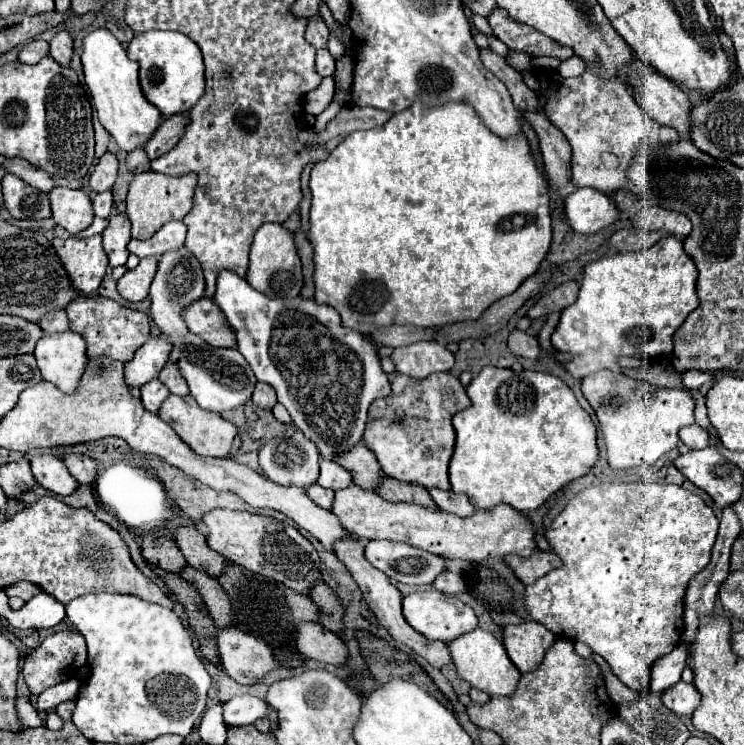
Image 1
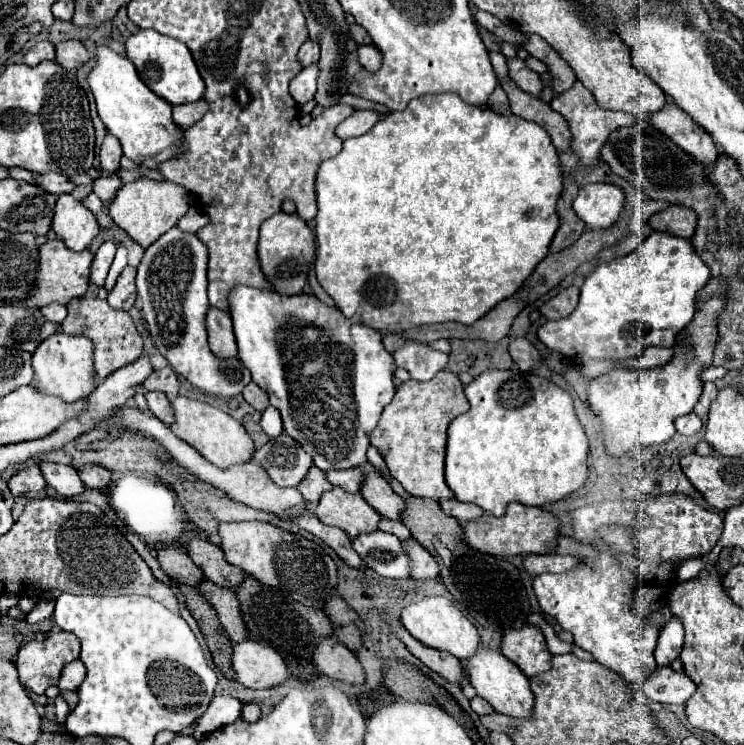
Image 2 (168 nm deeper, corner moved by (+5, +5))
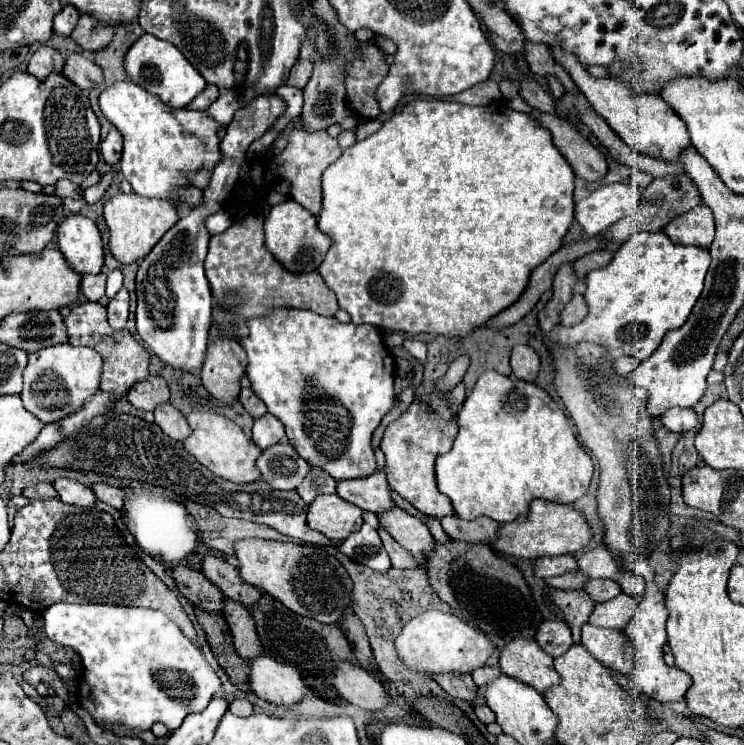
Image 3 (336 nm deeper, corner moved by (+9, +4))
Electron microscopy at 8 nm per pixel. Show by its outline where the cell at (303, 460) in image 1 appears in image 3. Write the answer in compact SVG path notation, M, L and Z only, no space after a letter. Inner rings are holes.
M279 443L261 453L257 459L257 469L273 489L289 491L297 489L297 485L309 473L311 465L301 459L289 443Z

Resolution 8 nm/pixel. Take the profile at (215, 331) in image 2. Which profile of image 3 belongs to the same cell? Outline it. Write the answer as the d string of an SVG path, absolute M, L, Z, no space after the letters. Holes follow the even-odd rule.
M215 337L205 355L205 363L199 371L201 385L207 393L221 403L235 403L241 391L241 377L245 375L247 353L235 339Z

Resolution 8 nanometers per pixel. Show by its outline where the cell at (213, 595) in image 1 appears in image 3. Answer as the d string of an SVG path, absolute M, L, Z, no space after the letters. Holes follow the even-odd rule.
M225 599L225 609L223 609L223 617L227 619L231 633L233 633L233 643L237 653L251 661L255 657L263 655L263 647L259 643L257 631L255 631L255 621L249 613L249 609L245 609L241 603Z

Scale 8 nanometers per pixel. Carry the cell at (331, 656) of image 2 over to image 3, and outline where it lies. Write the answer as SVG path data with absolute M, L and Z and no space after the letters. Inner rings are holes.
M341 663L335 671L335 689L349 703L365 711L381 711L389 705L389 693L383 683L357 663Z

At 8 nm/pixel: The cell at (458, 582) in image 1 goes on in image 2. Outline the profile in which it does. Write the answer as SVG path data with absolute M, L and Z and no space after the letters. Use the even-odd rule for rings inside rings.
M405 540L403 542L405 546L405 552L411 556L413 560L413 570L411 570L411 576L415 580L439 580L439 566L435 562L435 558L415 540Z

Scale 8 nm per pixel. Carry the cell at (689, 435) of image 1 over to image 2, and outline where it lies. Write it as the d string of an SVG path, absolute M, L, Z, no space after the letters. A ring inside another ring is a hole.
M691 412L691 414L685 414L685 416L675 418L675 428L677 428L677 432L683 434L683 436L695 436L695 434L701 432L703 424L701 424L701 420Z

